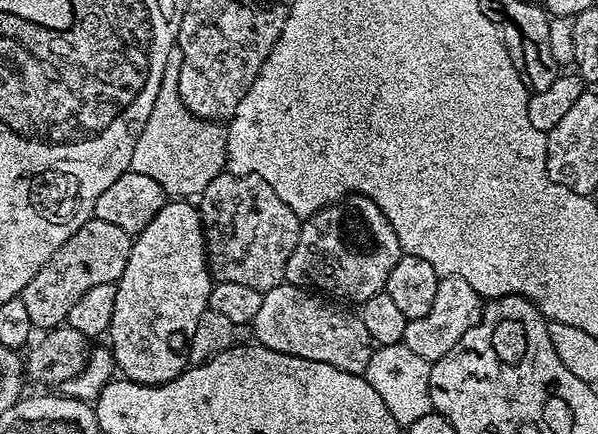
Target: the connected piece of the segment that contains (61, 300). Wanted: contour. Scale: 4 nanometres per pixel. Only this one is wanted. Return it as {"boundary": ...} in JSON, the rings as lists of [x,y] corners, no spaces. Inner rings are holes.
{"boundary":[[[96,217],[88,219],[84,225],[49,258],[47,265],[43,265],[43,269],[39,269],[39,273],[35,273],[35,277],[31,277],[29,284],[27,284],[20,293],[19,297],[23,301],[23,306],[27,309],[28,316],[31,317],[34,328],[52,329],[62,326],[62,324],[68,320],[75,301],[79,301],[79,297],[83,297],[83,293],[87,293],[87,289],[91,289],[94,285],[117,283],[127,267],[133,242],[134,240],[126,231],[119,229],[119,225],[111,225],[108,221],[103,221]]]}

